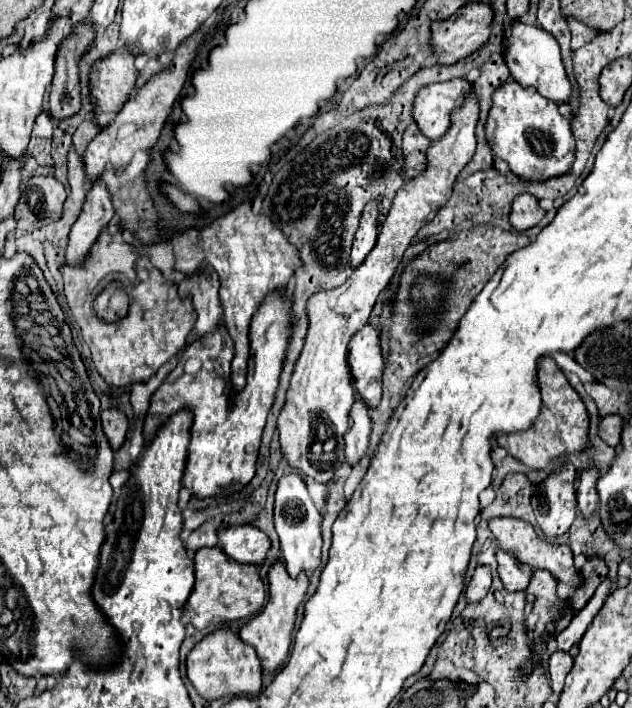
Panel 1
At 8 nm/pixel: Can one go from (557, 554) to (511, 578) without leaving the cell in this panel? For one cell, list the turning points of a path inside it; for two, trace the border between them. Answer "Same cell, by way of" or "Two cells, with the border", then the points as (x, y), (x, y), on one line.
Two cells, with the border (498, 546), (502, 550), (512, 553), (513, 557), (516, 557), (520, 562), (523, 562), (525, 565), (528, 565), (530, 566), (530, 568), (533, 569)

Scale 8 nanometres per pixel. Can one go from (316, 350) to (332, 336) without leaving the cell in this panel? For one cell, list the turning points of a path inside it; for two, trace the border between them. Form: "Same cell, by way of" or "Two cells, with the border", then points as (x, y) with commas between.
Same cell, by way of (326, 345)

